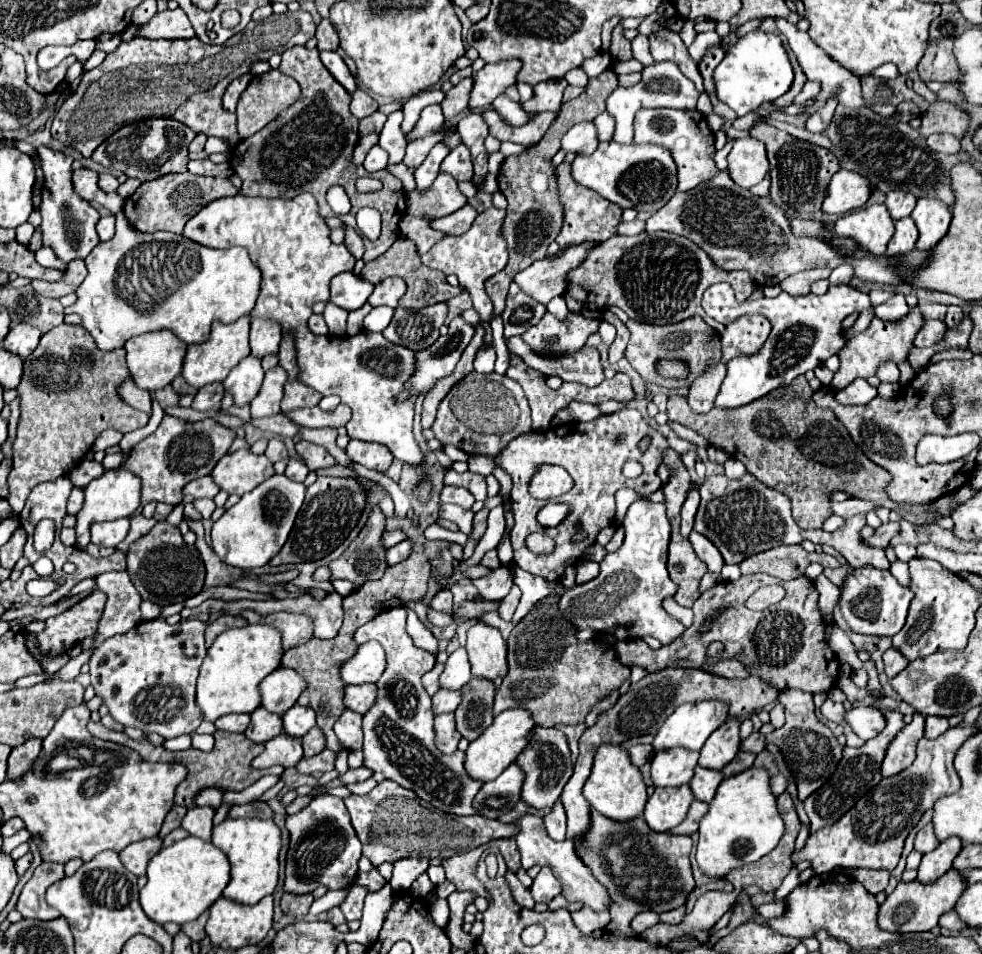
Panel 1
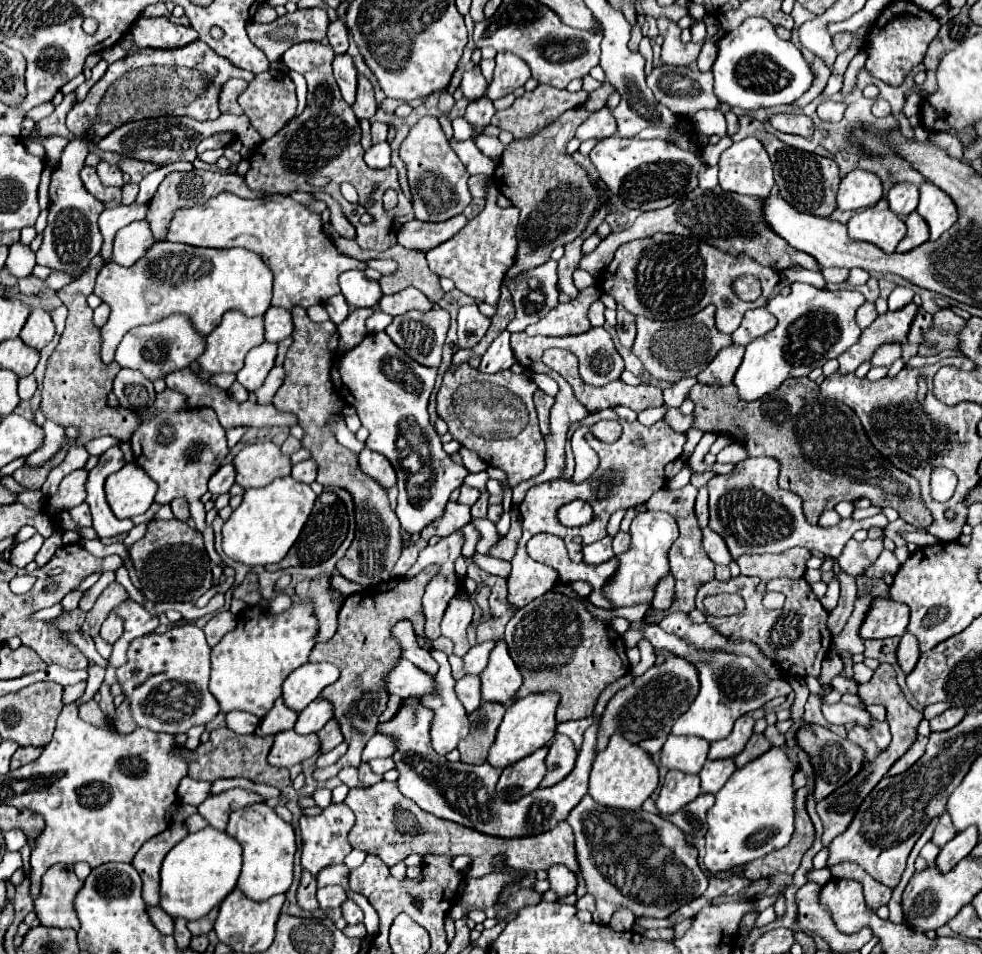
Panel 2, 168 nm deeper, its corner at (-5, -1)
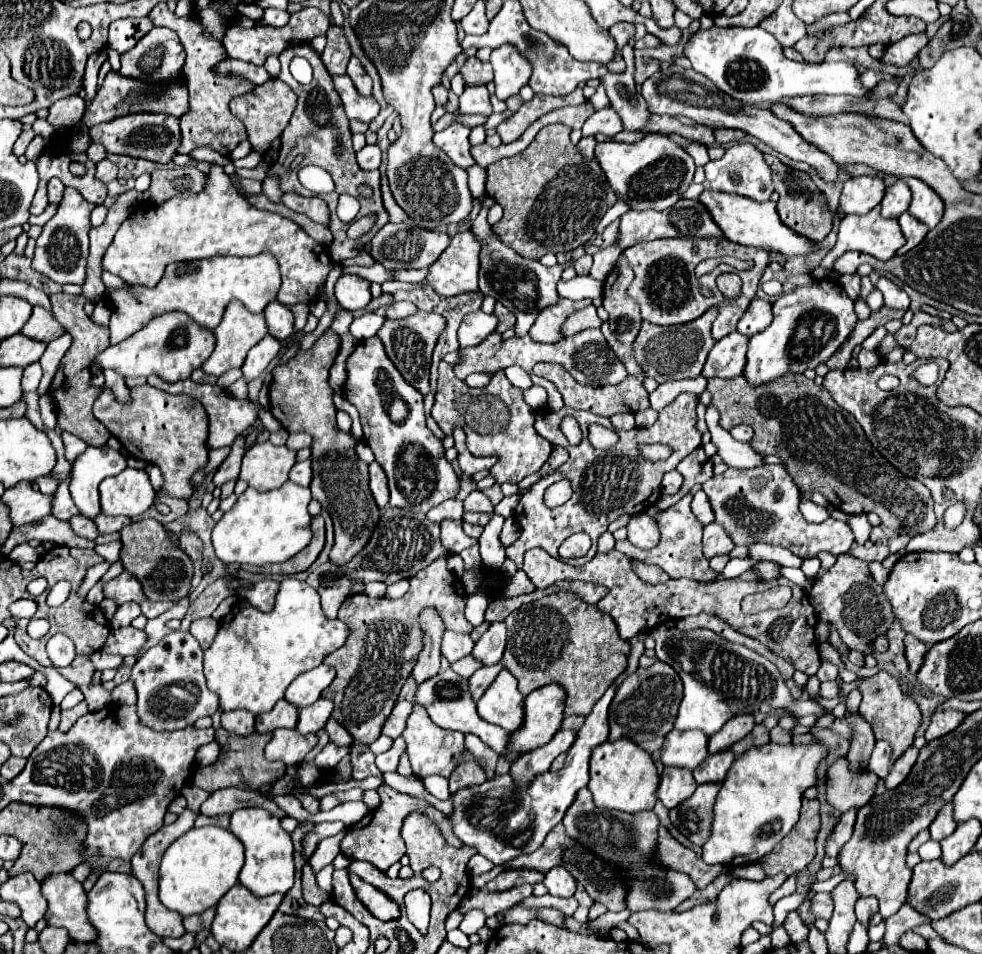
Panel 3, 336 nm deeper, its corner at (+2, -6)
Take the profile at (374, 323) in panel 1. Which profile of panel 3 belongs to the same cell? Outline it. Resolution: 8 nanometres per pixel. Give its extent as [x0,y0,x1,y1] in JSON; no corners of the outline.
[350,314,384,340]

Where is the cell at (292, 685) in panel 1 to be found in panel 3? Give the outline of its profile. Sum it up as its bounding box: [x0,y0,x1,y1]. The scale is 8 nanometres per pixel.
[284,664,336,708]

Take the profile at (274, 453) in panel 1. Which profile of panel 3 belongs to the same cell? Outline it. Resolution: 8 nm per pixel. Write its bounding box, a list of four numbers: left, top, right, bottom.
[286,432,312,450]

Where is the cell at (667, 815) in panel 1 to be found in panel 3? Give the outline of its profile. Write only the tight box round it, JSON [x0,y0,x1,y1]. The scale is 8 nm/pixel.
[658,766,696,810]

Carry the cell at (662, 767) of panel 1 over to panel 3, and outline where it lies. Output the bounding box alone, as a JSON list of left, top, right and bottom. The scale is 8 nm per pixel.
[660,730,708,770]

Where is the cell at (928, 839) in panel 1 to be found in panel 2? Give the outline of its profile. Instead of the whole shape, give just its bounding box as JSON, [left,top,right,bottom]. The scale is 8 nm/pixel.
[933,813,955,847]

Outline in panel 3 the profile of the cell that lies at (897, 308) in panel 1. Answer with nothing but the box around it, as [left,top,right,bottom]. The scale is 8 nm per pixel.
[876,278,910,310]

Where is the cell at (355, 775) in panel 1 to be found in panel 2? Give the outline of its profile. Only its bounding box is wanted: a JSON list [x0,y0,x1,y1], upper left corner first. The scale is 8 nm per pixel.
[369,757,395,773]

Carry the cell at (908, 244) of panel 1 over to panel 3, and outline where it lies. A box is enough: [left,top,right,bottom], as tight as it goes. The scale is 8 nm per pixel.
[896,212,928,254]

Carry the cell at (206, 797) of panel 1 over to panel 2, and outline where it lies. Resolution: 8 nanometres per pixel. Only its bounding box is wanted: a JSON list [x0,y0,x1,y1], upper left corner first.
[177,776,211,805]

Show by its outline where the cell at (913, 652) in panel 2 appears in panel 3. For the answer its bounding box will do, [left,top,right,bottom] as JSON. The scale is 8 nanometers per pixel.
[904,636,930,674]

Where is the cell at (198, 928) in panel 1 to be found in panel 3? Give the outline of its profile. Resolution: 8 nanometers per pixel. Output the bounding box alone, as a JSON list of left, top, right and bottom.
[184,908,214,934]

